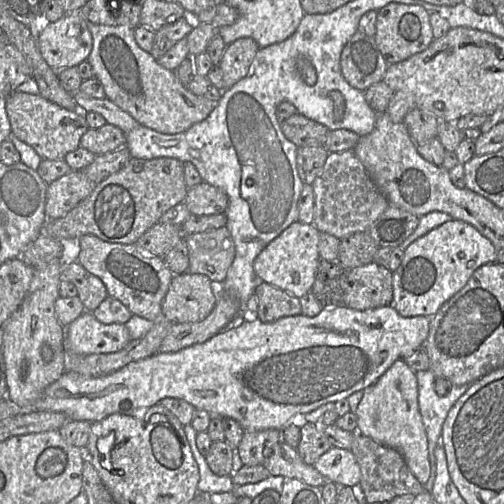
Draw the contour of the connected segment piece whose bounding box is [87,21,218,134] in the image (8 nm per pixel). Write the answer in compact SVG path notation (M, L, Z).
M89 21L87 25L93 38L88 62L104 87L106 98L129 113L140 125L163 134L178 134L205 120L216 108L218 102L193 94L181 83L175 72L161 66L150 52L140 48L135 40L135 29L127 26L98 25Z

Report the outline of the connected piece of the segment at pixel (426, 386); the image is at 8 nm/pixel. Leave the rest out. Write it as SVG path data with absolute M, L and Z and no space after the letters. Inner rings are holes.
M430 371L416 372L418 382L418 403L422 421L428 438L428 450L431 466L431 474L425 484L425 490L431 492L435 475L436 460L435 449L442 443L442 427L445 419L456 401L467 391L469 385L453 386L444 397L435 392L437 377Z

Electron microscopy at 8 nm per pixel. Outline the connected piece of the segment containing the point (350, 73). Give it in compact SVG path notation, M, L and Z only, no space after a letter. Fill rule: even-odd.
M356 31L350 38L340 57L344 79L360 91L382 81L388 66L374 37L360 31Z

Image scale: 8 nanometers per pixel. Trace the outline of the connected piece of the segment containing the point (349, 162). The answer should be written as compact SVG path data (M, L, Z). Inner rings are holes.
M353 151L330 153L311 186L315 198L314 226L338 239L367 231L390 206Z

